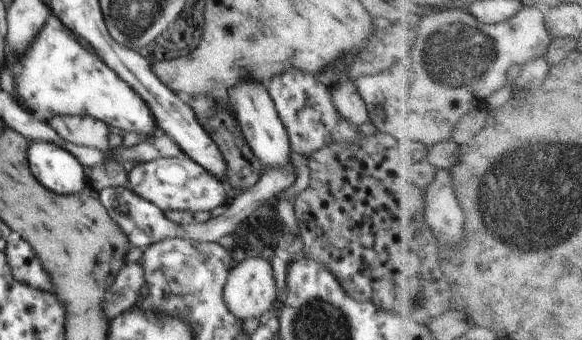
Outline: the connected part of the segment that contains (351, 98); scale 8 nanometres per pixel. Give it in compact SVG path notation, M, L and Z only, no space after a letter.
M348 80L343 84L336 84L331 91L332 101L338 113L357 128L367 124L369 117L361 95L356 91L354 81Z

